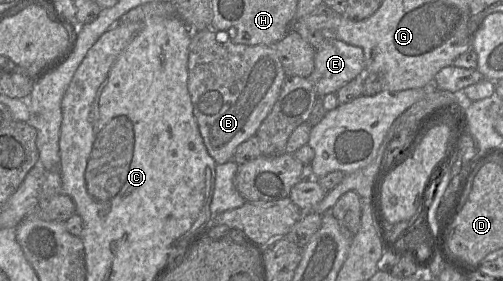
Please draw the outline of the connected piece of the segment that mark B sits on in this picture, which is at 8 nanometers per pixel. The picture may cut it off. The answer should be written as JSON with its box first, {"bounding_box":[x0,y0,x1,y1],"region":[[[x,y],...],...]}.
{"bounding_box":[188,31,287,164],"region":[[[193,31],[188,56],[188,91],[199,132],[217,164],[231,161],[236,148],[256,135],[287,77],[274,46],[236,44],[226,32]]]}

